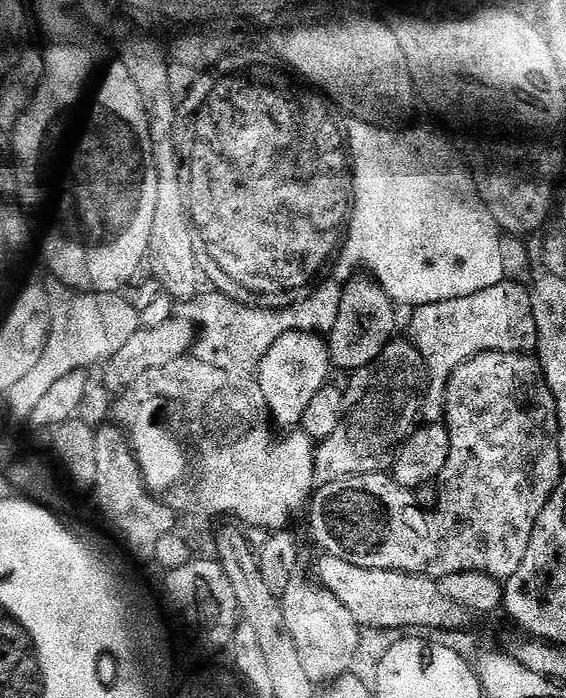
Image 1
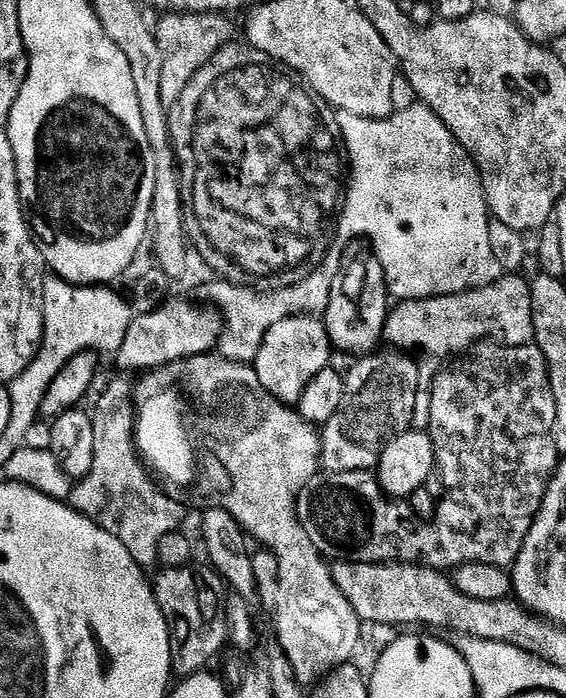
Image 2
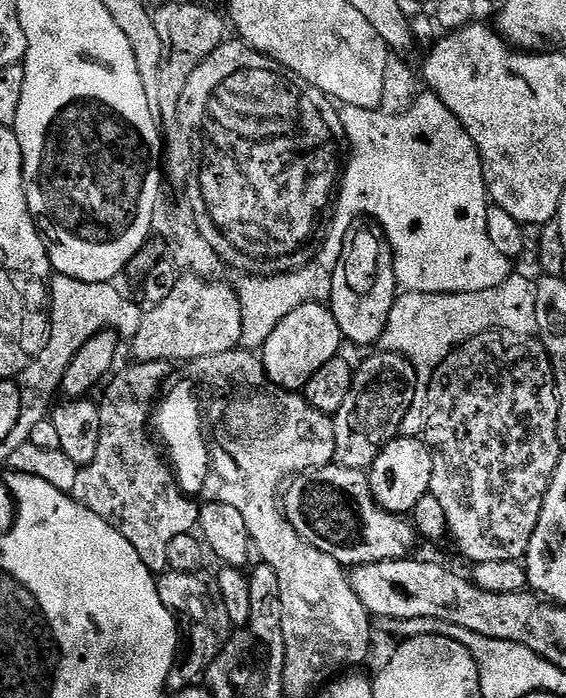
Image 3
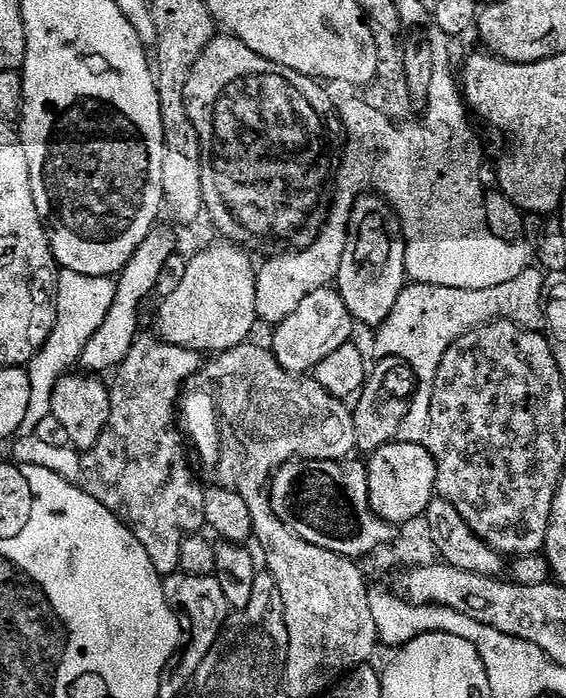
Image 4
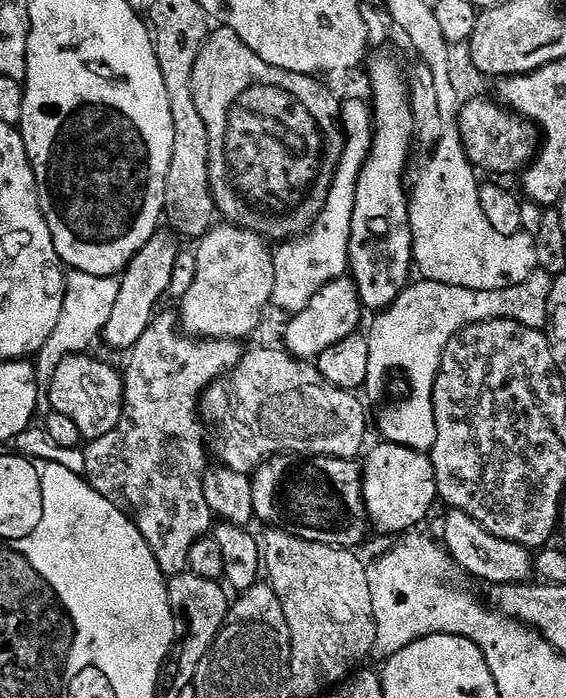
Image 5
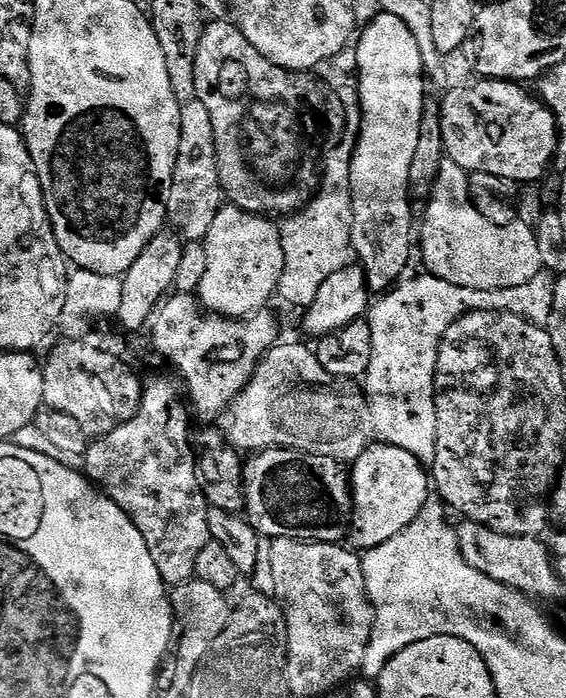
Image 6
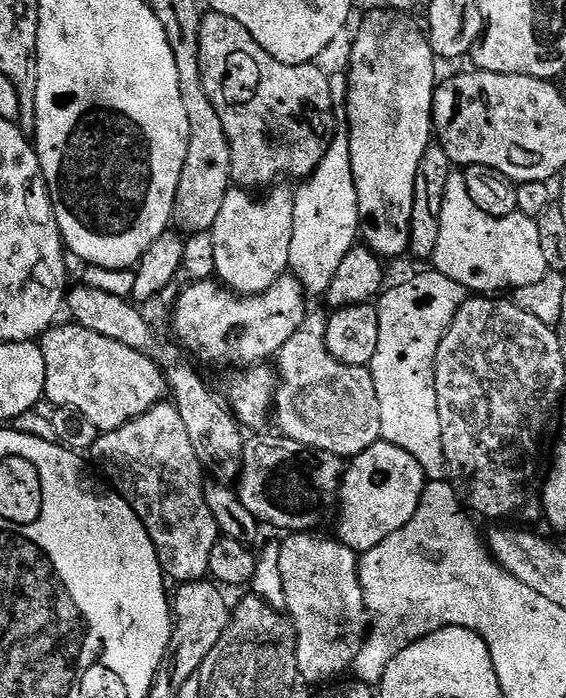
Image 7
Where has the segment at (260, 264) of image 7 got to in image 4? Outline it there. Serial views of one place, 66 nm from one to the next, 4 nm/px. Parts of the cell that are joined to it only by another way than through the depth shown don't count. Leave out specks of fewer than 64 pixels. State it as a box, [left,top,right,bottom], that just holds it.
[155,242,258,354]

